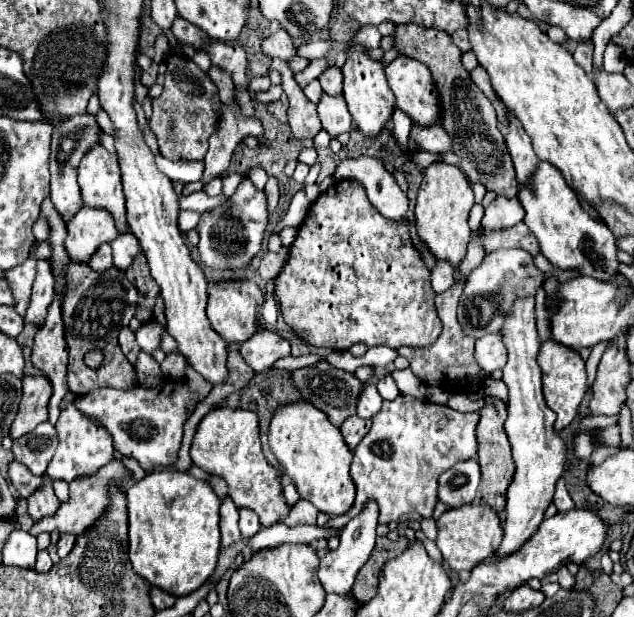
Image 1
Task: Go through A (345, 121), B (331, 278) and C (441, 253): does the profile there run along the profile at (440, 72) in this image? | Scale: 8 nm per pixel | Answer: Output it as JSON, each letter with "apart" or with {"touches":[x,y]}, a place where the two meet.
{"A":"apart","B":"apart","C":{"touches":[463,173]}}

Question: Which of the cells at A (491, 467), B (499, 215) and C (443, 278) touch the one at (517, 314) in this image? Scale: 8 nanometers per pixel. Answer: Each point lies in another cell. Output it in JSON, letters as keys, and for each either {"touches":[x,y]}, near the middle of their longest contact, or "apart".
{"A":{"touches":[511,456]},"B":"apart","C":"apart"}

